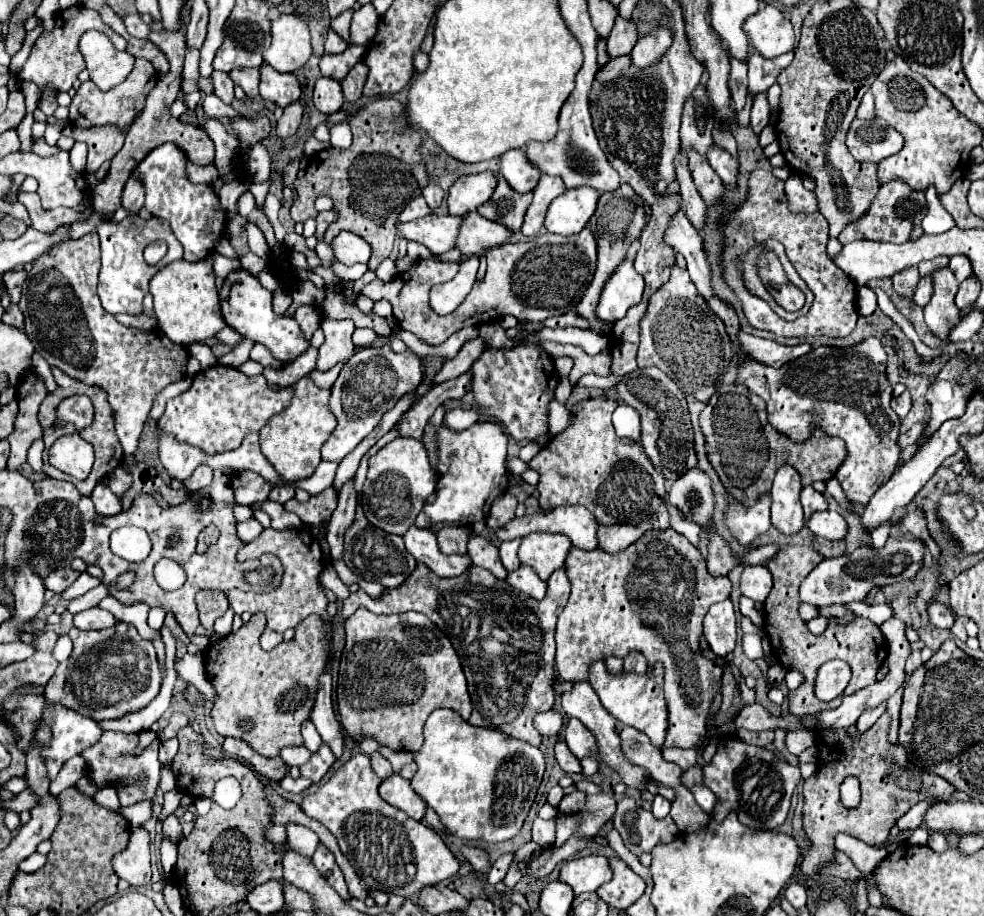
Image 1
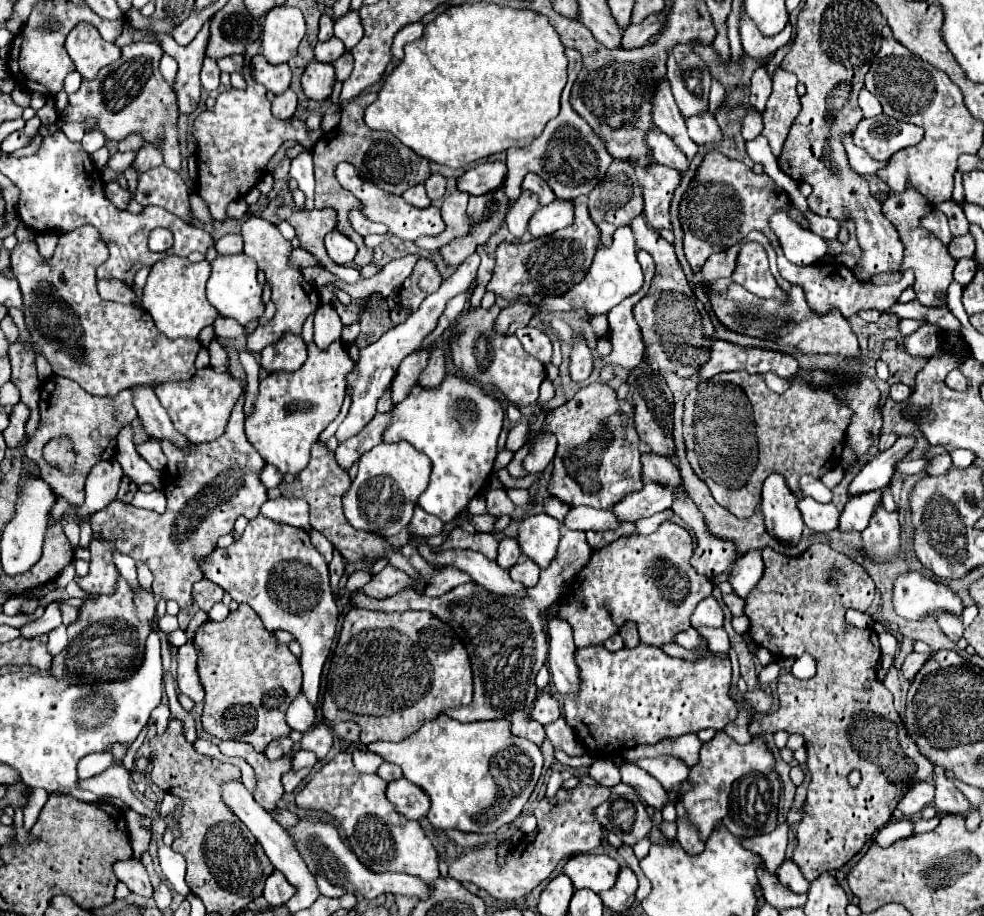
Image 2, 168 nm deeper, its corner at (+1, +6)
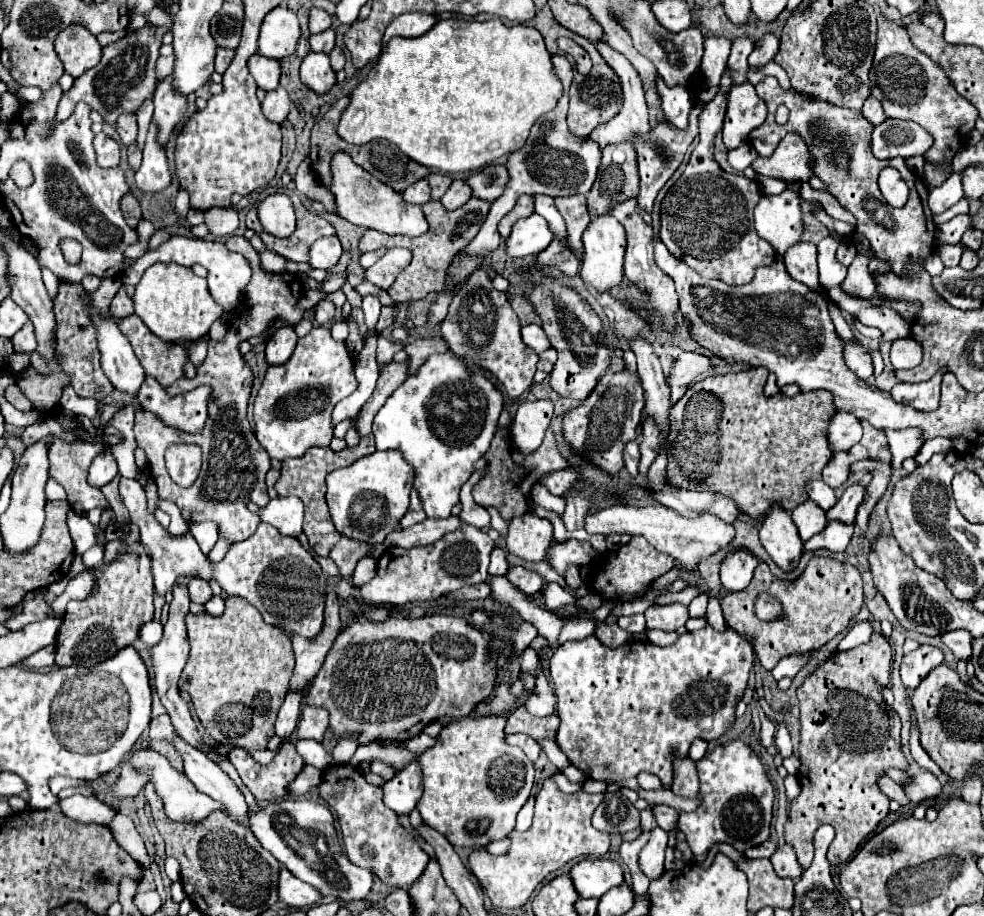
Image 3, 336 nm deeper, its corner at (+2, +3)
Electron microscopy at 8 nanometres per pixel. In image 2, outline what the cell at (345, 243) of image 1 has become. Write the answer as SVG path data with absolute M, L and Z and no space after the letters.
M337 231L327 233L325 247L327 247L327 253L331 255L331 259L341 265L349 265L353 261L353 257L357 255L357 245Z

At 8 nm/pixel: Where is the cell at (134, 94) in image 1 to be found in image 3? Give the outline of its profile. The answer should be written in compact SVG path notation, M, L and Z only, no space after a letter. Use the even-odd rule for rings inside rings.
M144 26L140 30L130 32L128 36L104 46L102 60L78 76L72 84L72 88L64 93L56 110L56 120L61 122L72 114L72 106L78 100L84 100L92 110L100 112L104 120L112 126L116 126L116 118L124 112L136 114L142 102L152 96L154 92L154 66L158 58L158 48L162 46L162 36L168 32L164 26ZM68 100L68 102L64 102Z

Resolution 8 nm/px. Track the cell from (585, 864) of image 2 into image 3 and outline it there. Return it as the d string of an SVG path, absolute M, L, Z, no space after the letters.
M584 858L572 868L570 876L582 898L600 898L624 882L624 870L608 858Z

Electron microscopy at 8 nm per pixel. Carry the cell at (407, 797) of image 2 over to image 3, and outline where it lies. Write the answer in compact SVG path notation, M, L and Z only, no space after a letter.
M418 762L406 764L384 784L384 804L396 814L410 814L422 796L422 768Z

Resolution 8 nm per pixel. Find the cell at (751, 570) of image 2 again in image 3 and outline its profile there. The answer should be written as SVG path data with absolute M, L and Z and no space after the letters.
M730 550L720 564L720 580L728 592L744 590L758 566L758 558L748 550Z

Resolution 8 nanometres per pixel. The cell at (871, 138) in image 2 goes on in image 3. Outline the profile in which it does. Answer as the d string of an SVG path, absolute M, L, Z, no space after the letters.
M886 120L874 126L872 152L876 158L924 156L934 138L918 124L908 120Z

